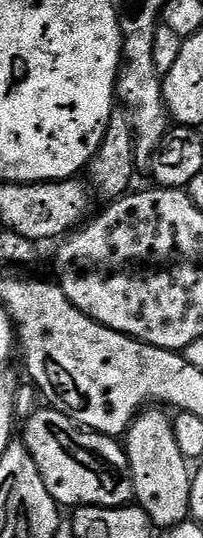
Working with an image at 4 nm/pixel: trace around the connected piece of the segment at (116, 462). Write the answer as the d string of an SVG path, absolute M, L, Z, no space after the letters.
M40 407L23 422L22 440L41 472L42 479L50 495L60 507L79 507L82 505L101 505L119 509L133 500L132 469L128 466L128 455L125 446L115 437L104 433L94 433L85 429L51 407Z

